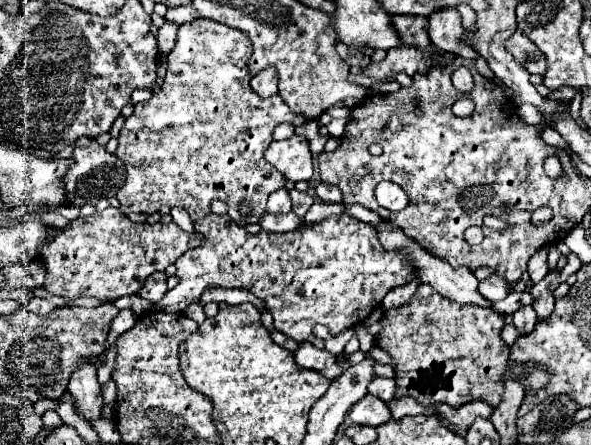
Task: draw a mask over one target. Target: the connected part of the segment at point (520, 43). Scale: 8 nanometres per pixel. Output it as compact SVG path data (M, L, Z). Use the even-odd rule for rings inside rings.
M520 31L512 33L512 37L506 41L506 49L530 71L530 73L538 73L544 75L546 71L546 57L544 53Z

